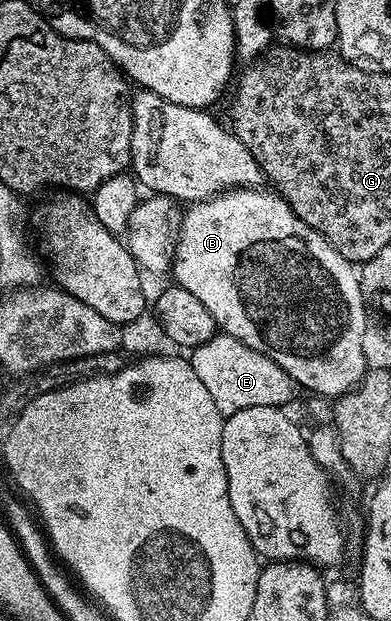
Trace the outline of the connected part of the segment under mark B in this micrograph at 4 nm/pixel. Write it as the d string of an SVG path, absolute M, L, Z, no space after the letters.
M263 187L228 189L207 201L188 204L175 239L170 272L175 273L174 284L205 303L224 334L268 356L296 381L300 390L308 389L308 394L338 399L355 388L369 368L363 346L367 341L369 305L363 300L360 270L300 220L274 191Z

